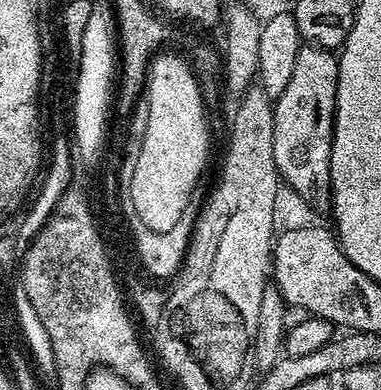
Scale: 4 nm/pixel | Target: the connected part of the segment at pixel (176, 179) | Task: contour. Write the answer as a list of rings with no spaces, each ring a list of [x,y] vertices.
[[[160,52],[151,60],[147,71],[145,87],[147,104],[147,123],[145,136],[141,144],[141,156],[137,156],[137,168],[133,168],[133,180],[129,196],[133,200],[133,208],[137,216],[141,216],[141,224],[145,224],[153,232],[169,232],[184,221],[187,205],[191,202],[191,193],[207,166],[207,153],[211,150],[211,134],[207,131],[208,107],[199,90],[199,81],[191,70],[186,58],[175,52]]]

